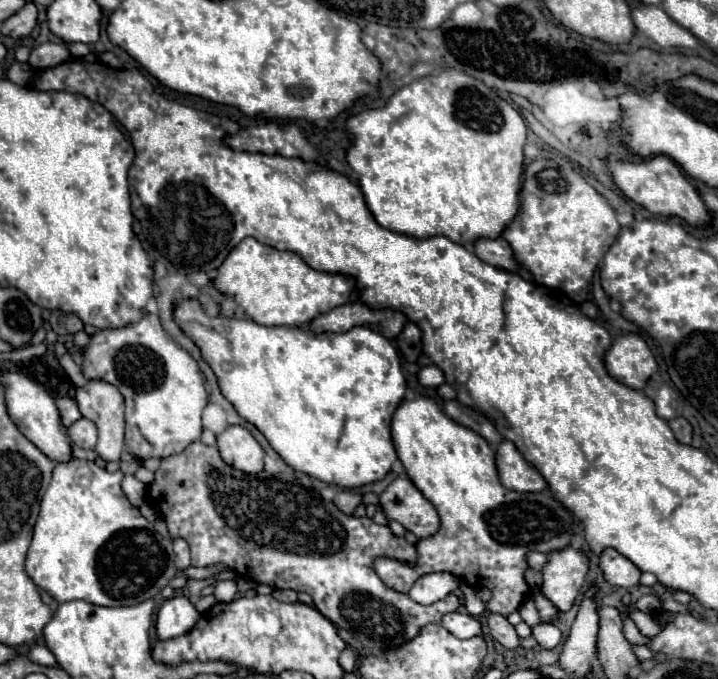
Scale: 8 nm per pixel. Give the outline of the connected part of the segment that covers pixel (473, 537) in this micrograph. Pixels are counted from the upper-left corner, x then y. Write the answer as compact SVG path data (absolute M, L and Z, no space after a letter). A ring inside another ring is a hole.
M428 395L404 399L398 405L392 415L392 441L398 459L406 469L406 475L410 477L410 481L414 481L416 489L436 507L440 515L440 531L416 543L418 565L410 567L398 563L396 559L376 559L374 571L388 587L400 593L408 593L412 583L426 573L448 571L464 579L472 587L480 585L492 591L492 599L486 603L486 613L500 613L506 617L516 611L524 603L524 599L530 597L530 587L524 581L524 571L528 569L526 555L530 551L550 553L554 549L568 547L572 539L572 515L550 493L518 493L506 489L498 479L494 451L490 449L490 445L472 429L466 429L464 425L458 425L456 421L446 417L440 405Z

